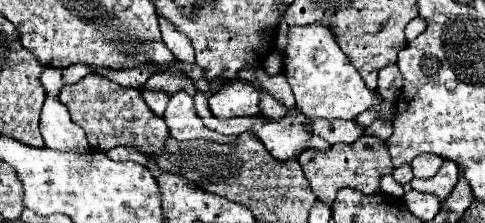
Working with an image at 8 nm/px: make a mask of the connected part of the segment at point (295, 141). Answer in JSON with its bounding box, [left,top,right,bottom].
[194,92,312,160]

